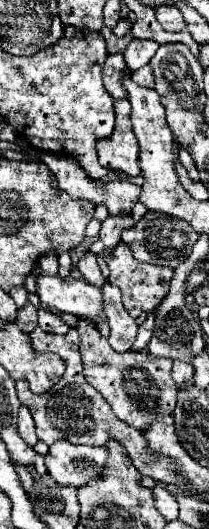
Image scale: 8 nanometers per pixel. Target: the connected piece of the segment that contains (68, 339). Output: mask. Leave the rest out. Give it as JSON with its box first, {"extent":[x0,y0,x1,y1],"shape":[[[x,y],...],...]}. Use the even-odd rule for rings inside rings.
{"extent":[17,329,191,491],"shape":[[[35,329],[29,337],[31,337],[31,345],[39,353],[47,353],[47,351],[57,353],[67,365],[67,371],[65,371],[63,379],[59,381],[59,385],[53,387],[45,395],[35,395],[35,393],[31,393],[27,381],[17,381],[19,399],[23,405],[29,407],[29,411],[35,419],[37,437],[43,443],[53,445],[59,439],[67,439],[67,441],[79,443],[79,445],[103,445],[103,443],[107,443],[107,439],[119,439],[119,443],[123,443],[133,465],[139,469],[141,475],[153,477],[157,483],[173,483],[183,491],[191,491],[191,487],[183,487],[183,483],[179,483],[179,479],[175,479],[175,471],[171,471],[171,463],[165,463],[167,459],[163,459],[163,463],[155,463],[155,459],[151,459],[151,455],[147,455],[141,433],[135,431],[133,427],[127,427],[127,423],[115,419],[115,413],[111,411],[111,407],[107,407],[107,401],[99,395],[99,391],[95,391],[83,379],[83,373],[81,373],[83,365],[81,365],[81,355],[79,355],[79,333],[75,329],[69,329],[65,335],[55,335],[55,333],[45,333],[41,329]]]}

